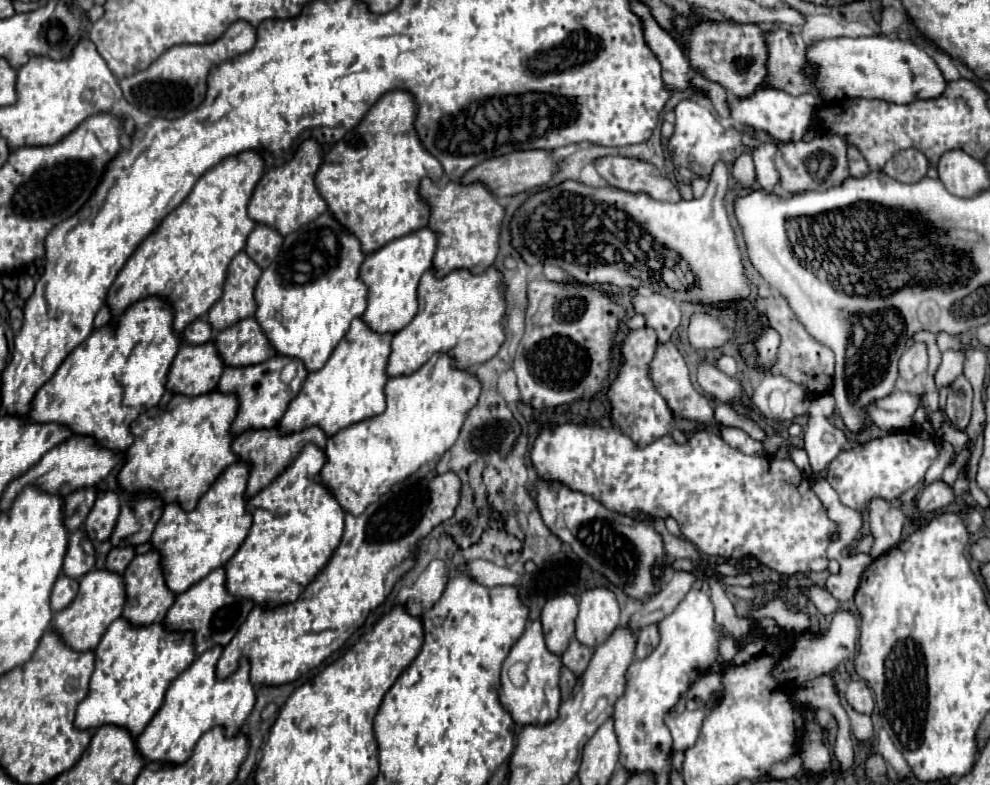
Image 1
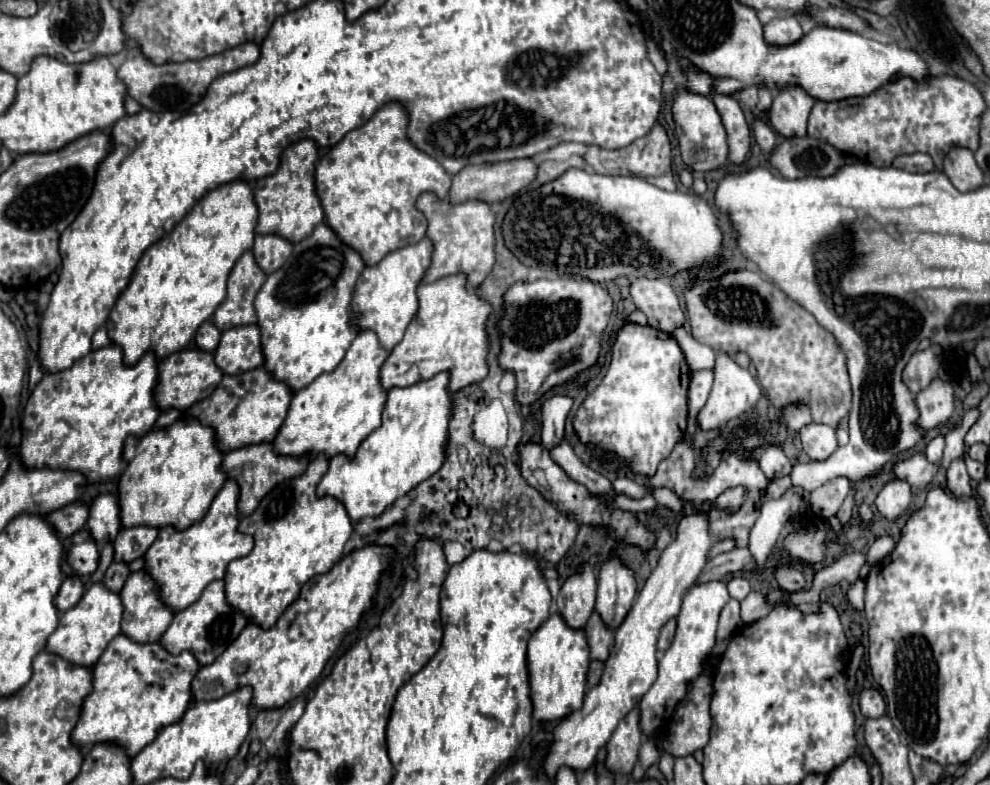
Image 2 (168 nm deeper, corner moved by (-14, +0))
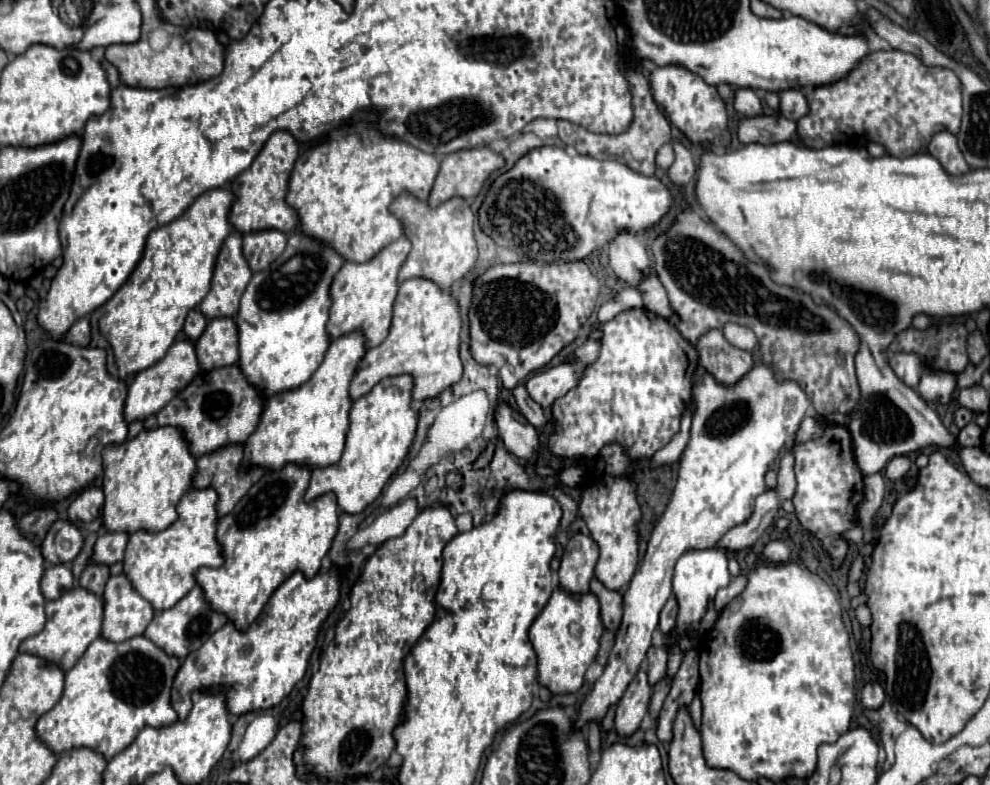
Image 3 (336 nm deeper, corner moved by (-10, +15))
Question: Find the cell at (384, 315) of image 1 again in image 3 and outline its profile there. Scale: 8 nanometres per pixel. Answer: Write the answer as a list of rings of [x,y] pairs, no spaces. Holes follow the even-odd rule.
[[[401,237],[389,243],[387,247],[383,247],[367,263],[347,261],[343,265],[343,269],[335,275],[335,281],[331,283],[333,305],[331,305],[331,321],[327,323],[327,329],[331,329],[331,339],[361,329],[367,337],[367,347],[371,349],[377,347],[387,337],[393,319],[393,303],[399,291],[397,273],[405,263],[409,251],[411,251],[411,241],[407,237]]]

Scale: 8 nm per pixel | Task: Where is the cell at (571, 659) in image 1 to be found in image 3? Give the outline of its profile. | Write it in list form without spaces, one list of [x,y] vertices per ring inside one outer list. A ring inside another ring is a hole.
[[[597,579],[591,581],[591,593],[599,599],[601,621],[607,631],[617,631],[623,615],[623,597],[619,591],[605,589]]]

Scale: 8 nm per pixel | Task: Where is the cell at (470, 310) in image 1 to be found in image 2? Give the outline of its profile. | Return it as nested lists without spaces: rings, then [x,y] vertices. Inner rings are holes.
[[[445,276],[431,284],[419,286],[419,310],[403,340],[389,352],[379,378],[385,390],[405,388],[421,380],[429,380],[439,372],[449,374],[449,392],[457,392],[463,386],[477,384],[487,376],[487,332],[485,320],[491,314],[491,306],[475,292],[465,288],[465,276]]]

